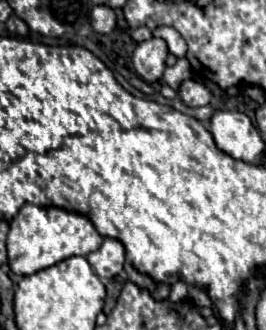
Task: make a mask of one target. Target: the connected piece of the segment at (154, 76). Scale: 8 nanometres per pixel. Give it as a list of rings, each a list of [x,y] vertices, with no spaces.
[[[150,38],[146,42],[140,42],[132,54],[136,74],[148,84],[156,84],[166,68],[166,56],[168,56],[168,48],[164,40]]]

